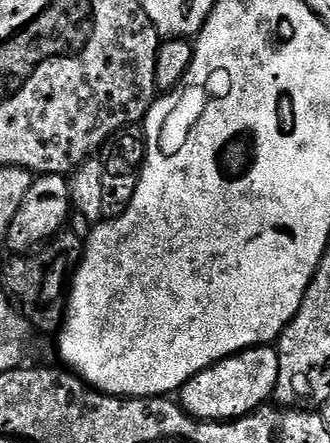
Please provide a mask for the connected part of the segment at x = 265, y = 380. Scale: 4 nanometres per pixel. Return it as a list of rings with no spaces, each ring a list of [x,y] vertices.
[[[260,345],[238,351],[228,359],[217,361],[209,369],[197,373],[177,392],[177,402],[194,419],[208,423],[226,423],[244,419],[274,396],[279,372],[279,353],[274,346]]]

